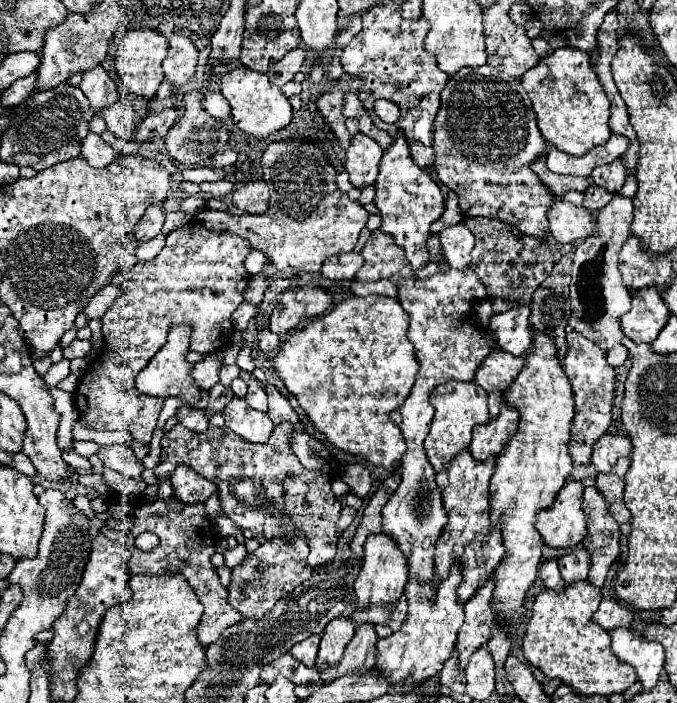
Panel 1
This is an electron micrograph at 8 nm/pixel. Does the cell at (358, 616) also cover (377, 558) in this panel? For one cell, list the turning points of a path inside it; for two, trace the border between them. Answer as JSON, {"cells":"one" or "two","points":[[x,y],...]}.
{"cells":"two","points":[[359,609],[367,609],[371,605],[395,604],[396,600],[404,593]]}

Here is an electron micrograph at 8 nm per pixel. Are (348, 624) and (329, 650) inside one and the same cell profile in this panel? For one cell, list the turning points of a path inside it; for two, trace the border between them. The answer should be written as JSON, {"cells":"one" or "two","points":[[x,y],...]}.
{"cells":"one","points":[[333,636]]}

